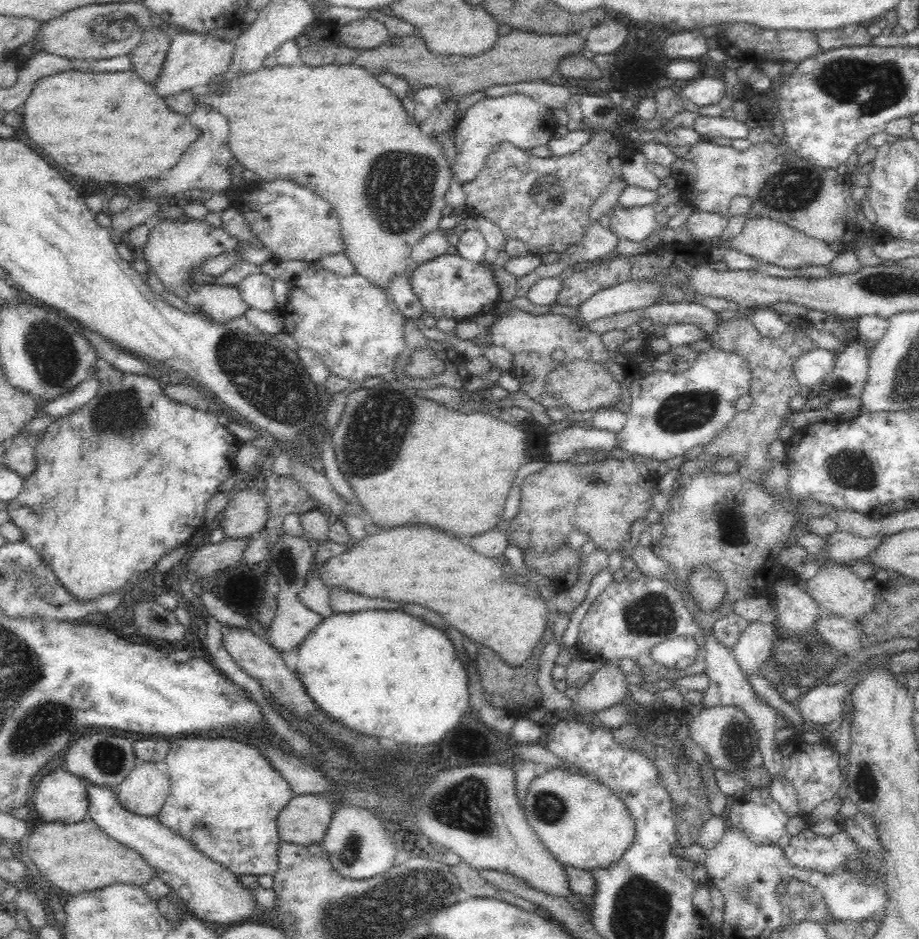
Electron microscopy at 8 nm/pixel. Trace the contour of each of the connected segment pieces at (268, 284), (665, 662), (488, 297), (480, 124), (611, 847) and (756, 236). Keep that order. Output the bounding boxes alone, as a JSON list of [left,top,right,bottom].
[[236,273,276,312],[652,636,696,671],[410,253,502,320],[451,93,554,185],[523,767,635,871],[725,217,838,269]]

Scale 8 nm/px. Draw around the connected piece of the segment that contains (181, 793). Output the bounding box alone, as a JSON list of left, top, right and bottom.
[156,736,294,875]

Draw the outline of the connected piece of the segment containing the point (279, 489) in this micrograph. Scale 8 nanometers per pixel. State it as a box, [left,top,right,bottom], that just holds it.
[265,474,319,548]

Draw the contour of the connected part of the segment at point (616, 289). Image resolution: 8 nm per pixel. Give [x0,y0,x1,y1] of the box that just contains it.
[566,281,664,328]

